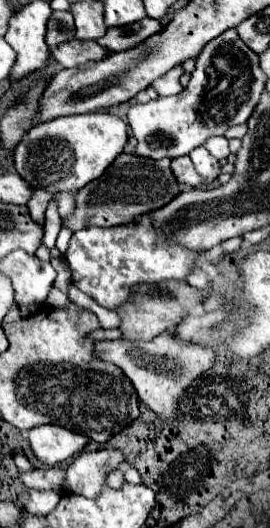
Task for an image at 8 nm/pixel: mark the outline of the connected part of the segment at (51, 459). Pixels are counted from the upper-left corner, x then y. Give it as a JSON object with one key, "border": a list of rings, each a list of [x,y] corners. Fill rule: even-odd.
{"border":[[[42,425],[28,433],[28,441],[34,455],[42,463],[56,465],[80,453],[88,445],[90,439],[86,435],[58,429],[56,425]]]}

